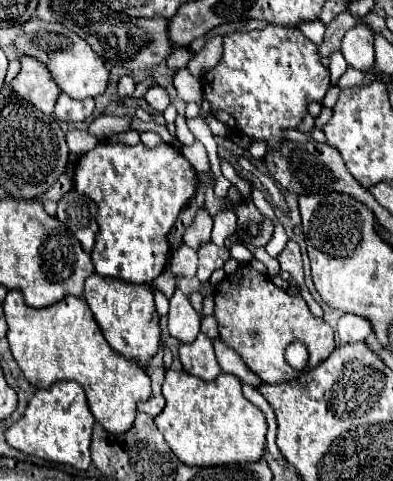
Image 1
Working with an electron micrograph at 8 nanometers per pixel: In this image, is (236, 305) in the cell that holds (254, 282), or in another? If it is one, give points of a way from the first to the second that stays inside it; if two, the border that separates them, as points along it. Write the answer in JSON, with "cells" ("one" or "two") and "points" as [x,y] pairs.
{"cells":"one","points":[[256,294]]}

